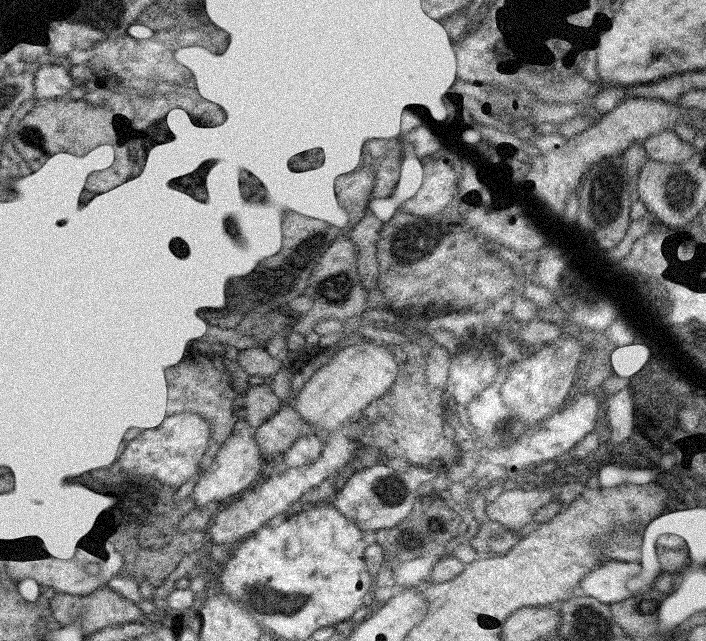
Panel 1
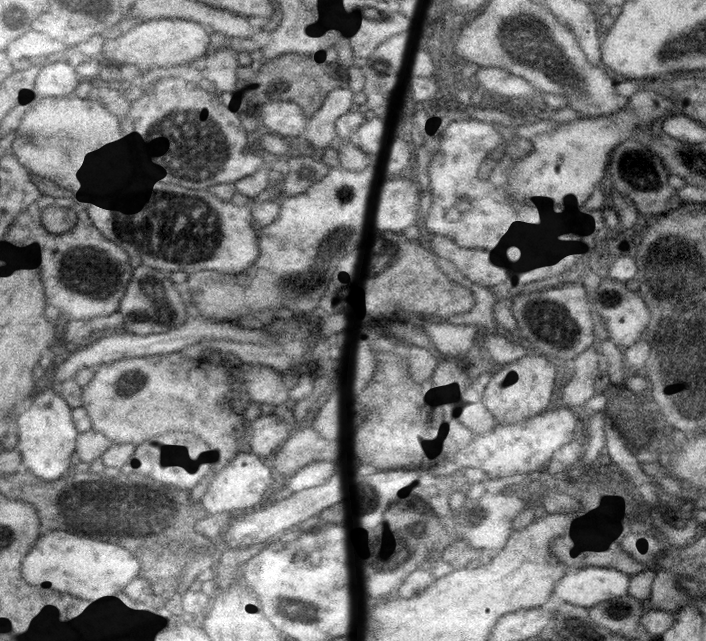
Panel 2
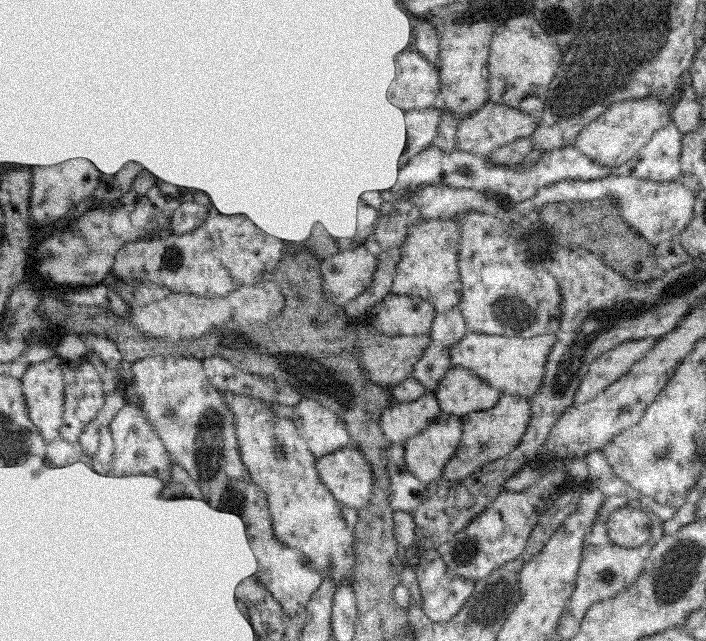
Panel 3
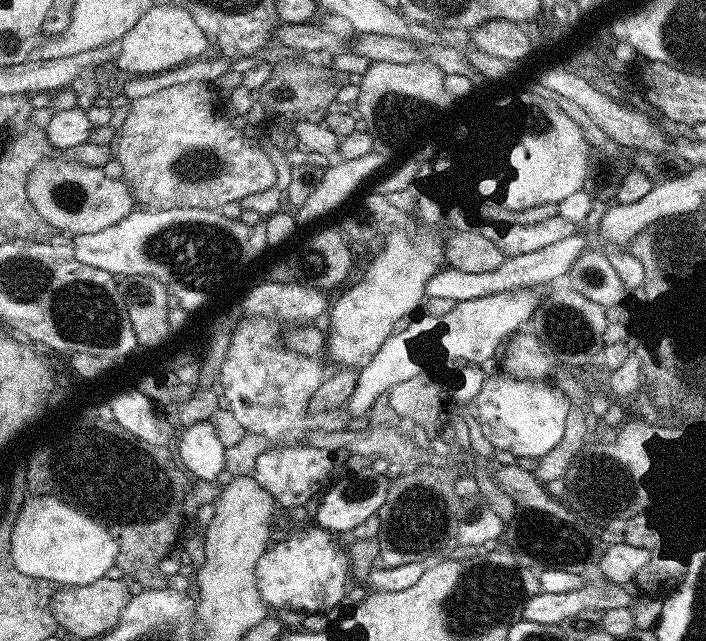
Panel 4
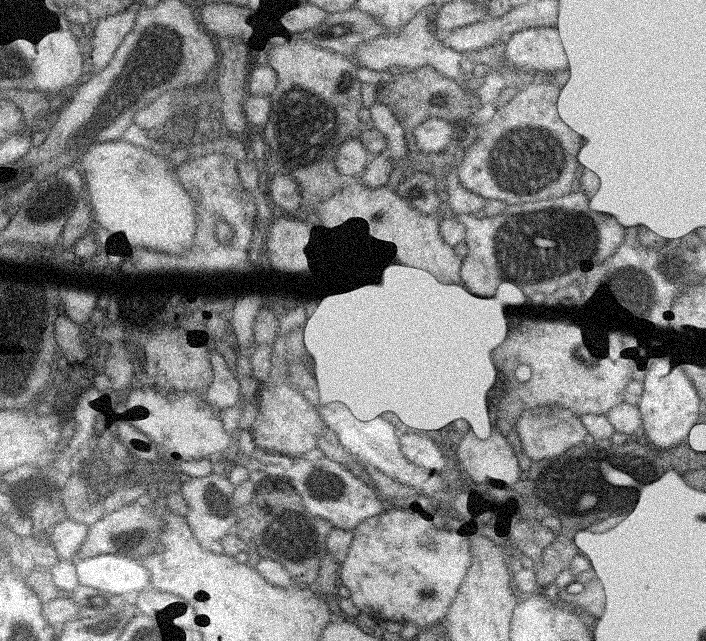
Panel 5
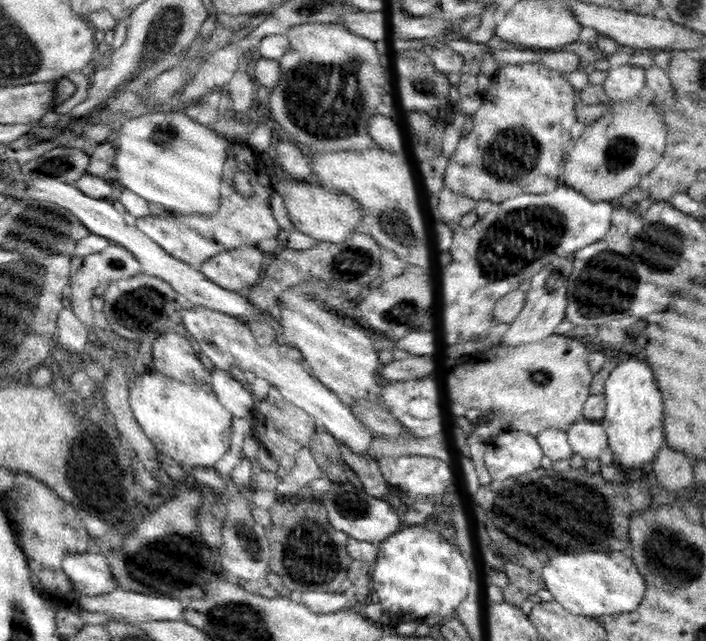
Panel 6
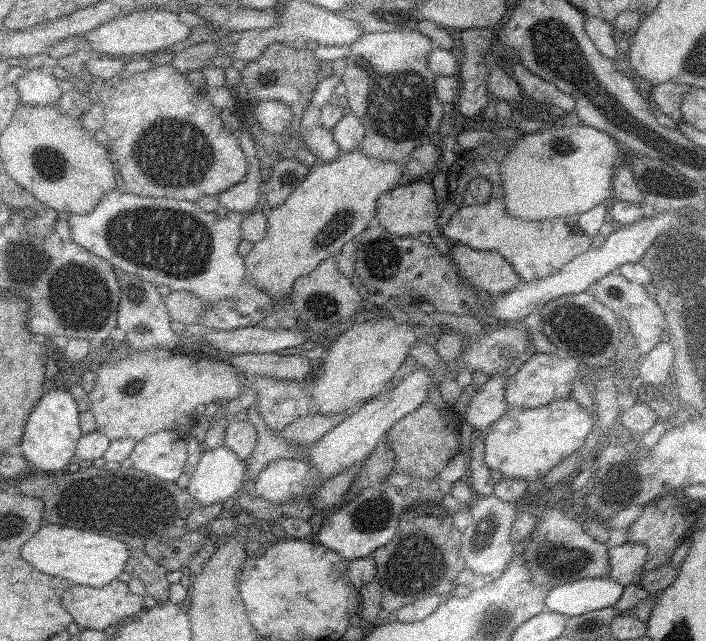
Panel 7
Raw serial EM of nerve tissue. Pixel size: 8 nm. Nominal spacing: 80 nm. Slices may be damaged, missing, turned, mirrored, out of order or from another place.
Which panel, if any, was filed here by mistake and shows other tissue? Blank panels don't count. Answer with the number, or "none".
3

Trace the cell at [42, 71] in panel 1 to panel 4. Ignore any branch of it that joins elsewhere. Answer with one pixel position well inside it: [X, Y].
[69, 129]

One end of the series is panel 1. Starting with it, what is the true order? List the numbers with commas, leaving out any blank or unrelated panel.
1, 2, 5, 7, 6, 4

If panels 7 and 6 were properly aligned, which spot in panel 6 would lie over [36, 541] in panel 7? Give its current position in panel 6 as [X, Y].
[637, 577]

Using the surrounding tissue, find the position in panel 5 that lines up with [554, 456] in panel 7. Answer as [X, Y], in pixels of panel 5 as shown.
[159, 438]

